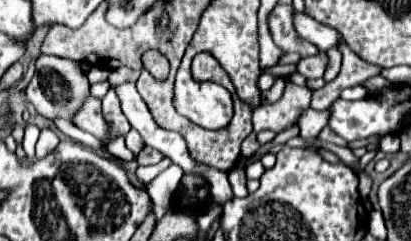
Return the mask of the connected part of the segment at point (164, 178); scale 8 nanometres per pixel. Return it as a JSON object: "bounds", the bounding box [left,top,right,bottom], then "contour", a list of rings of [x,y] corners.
{"bounds":[146,164,182,218],"contour":[[[170,164],[164,172],[160,172],[148,186],[146,192],[150,192],[150,198],[154,202],[154,214],[156,218],[162,218],[166,210],[170,210],[172,196],[178,192],[178,184],[182,178],[182,168],[176,164]]]}

